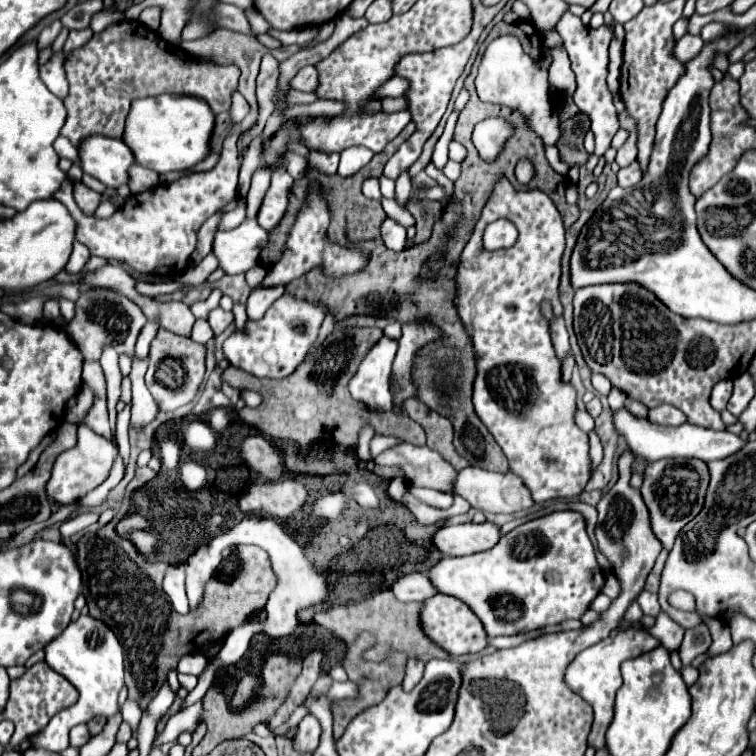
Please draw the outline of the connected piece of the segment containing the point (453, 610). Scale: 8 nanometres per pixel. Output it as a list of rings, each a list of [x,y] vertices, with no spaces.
[[[436,594],[428,598],[420,612],[420,620],[422,620],[424,632],[452,656],[476,654],[488,646],[484,624],[480,622],[480,618],[476,618],[476,614],[472,614],[472,608],[468,604],[460,602],[460,598],[452,598],[448,594]]]

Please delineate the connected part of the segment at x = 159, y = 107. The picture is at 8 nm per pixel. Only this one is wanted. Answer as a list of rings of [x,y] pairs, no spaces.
[[[160,94],[132,102],[124,130],[124,142],[136,156],[136,164],[158,174],[172,170],[190,170],[210,154],[210,140],[214,132],[212,108],[202,98]]]

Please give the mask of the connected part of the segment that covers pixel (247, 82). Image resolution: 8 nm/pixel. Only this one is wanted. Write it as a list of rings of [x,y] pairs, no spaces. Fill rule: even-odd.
[[[222,30],[222,54],[226,54],[224,56],[226,64],[236,64],[242,70],[238,92],[252,106],[252,114],[240,122],[240,130],[250,128],[252,122],[256,120],[256,114],[258,114],[256,94],[254,94],[256,92],[256,76],[258,76],[260,60],[266,52],[270,52],[270,50],[264,44],[260,44],[256,38],[240,34],[240,32],[232,32],[232,30]]]

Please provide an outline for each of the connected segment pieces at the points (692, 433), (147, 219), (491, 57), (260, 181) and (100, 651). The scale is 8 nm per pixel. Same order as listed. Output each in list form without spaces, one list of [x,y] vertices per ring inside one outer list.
[[[626,408],[614,410],[612,412],[612,422],[616,432],[626,440],[628,448],[642,456],[643,462],[635,461],[632,465],[632,470],[638,473],[643,473],[648,463],[660,458],[700,458],[704,462],[710,460],[720,460],[728,454],[738,452],[746,442],[740,440],[736,434],[730,434],[726,430],[716,432],[716,430],[708,430],[708,428],[700,428],[694,424],[680,424],[680,426],[660,426],[654,424],[646,418],[636,418],[634,414],[628,414]]]
[[[234,130],[226,140],[220,154],[220,162],[210,172],[196,172],[180,178],[172,184],[156,186],[144,194],[132,194],[124,208],[116,210],[106,220],[96,220],[94,216],[84,216],[72,196],[72,182],[56,192],[60,200],[76,222],[76,240],[82,242],[92,254],[106,260],[124,260],[136,272],[150,276],[180,276],[188,268],[188,260],[196,248],[200,226],[218,210],[222,210],[232,198],[236,198],[238,170],[240,162],[236,156],[238,132]]]
[[[500,36],[494,42],[488,44],[478,78],[476,78],[476,90],[480,100],[494,102],[510,108],[518,108],[530,118],[530,128],[544,140],[544,144],[556,144],[560,138],[560,118],[558,110],[552,104],[552,98],[548,94],[548,68],[550,68],[550,54],[546,52],[540,62],[534,62],[520,46],[516,36]]]
[[[258,168],[252,176],[252,186],[250,186],[250,192],[248,192],[248,204],[246,204],[246,218],[252,218],[256,220],[256,214],[258,214],[258,206],[260,202],[264,200],[264,194],[270,186],[270,174],[272,170],[270,168]]]
[[[80,616],[76,622],[70,622],[70,626],[56,636],[44,648],[44,652],[46,664],[72,682],[72,686],[80,692],[80,700],[74,706],[58,712],[44,730],[34,734],[32,744],[44,746],[52,752],[64,752],[70,746],[68,732],[72,726],[84,724],[94,716],[110,718],[116,714],[118,694],[124,688],[124,654],[116,634],[104,626],[104,622],[98,622],[92,616]]]

